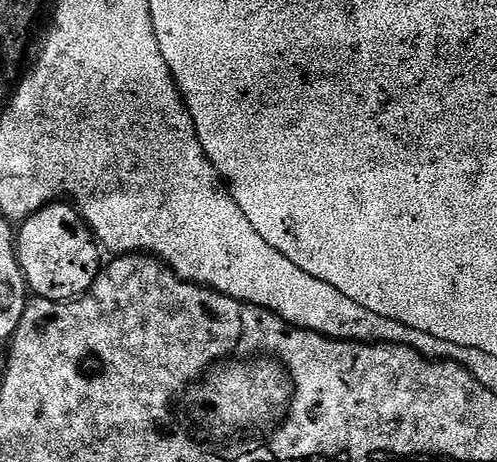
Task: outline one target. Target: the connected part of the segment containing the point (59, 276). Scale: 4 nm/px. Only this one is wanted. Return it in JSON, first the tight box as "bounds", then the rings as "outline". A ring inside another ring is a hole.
{"bounds":[16,202,104,300],"outline":[[[70,202],[49,204],[21,221],[16,232],[16,247],[18,265],[26,275],[26,287],[39,300],[77,300],[94,285],[104,267],[103,249],[85,218]]]}

